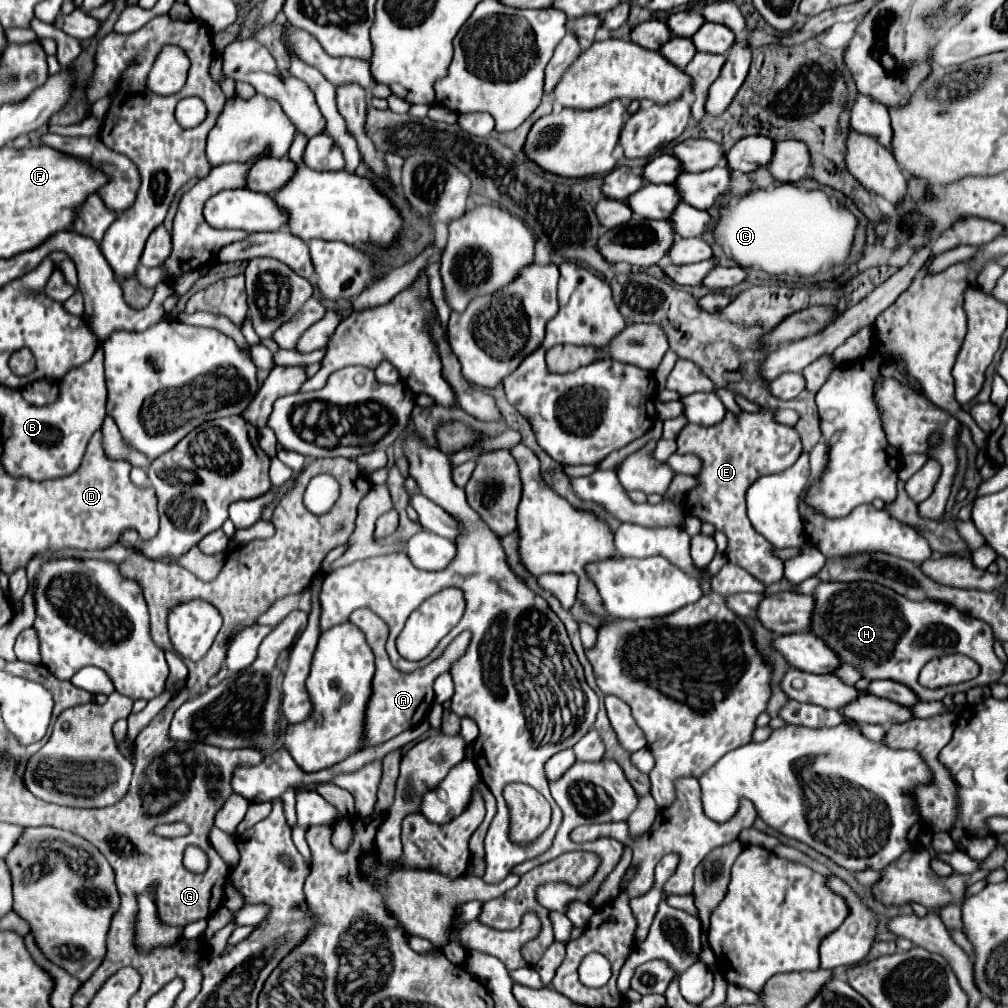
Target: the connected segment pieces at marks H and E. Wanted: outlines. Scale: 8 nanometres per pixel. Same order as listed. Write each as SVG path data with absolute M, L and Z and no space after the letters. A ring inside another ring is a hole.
M822 582L816 588L814 598L816 608L810 630L812 634L822 638L844 664L856 666L864 678L898 680L910 686L922 702L942 700L946 694L966 692L974 686L988 686L998 682L1006 670L1006 664L992 650L992 628L952 606L938 602L914 602L876 582ZM952 652L960 652L976 660L980 664L980 674L970 682L942 686L936 690L920 686L918 674L922 666L936 656Z
M760 408L756 414L732 414L728 410L724 422L716 426L696 426L690 422L682 428L676 442L680 454L692 452L704 460L704 468L698 476L700 486L686 494L686 512L694 514L702 522L712 522L716 530L726 532L726 554L732 564L744 568L768 586L782 580L784 560L774 556L774 546L770 546L770 542L762 538L762 534L758 534L748 522L746 490L760 476L782 472L798 460L802 452L802 440L796 428L778 424L772 408Z

